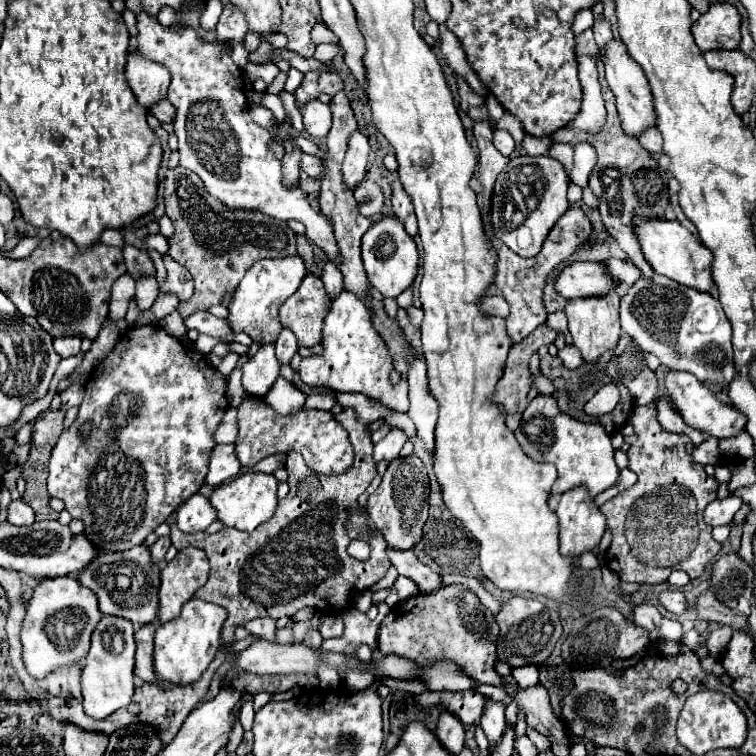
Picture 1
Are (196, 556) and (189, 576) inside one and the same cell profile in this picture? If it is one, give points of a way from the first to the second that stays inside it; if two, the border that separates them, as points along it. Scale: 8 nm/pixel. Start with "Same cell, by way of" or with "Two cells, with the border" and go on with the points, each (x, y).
Same cell, by way of (193, 566)

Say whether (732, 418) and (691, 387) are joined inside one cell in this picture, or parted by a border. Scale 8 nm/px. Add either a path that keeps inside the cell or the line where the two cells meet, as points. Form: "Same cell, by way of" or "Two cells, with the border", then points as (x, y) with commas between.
Same cell, by way of (716, 409)

